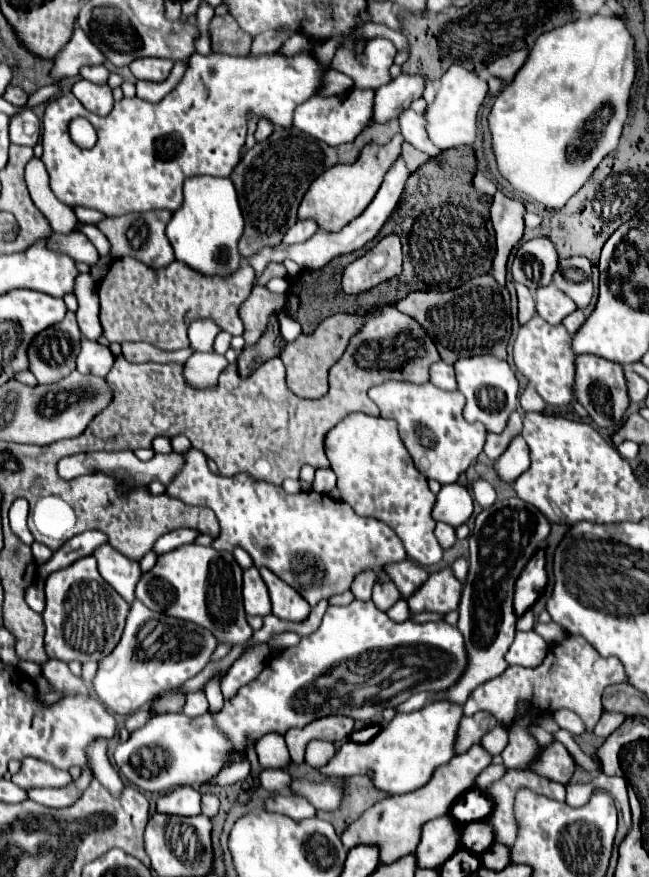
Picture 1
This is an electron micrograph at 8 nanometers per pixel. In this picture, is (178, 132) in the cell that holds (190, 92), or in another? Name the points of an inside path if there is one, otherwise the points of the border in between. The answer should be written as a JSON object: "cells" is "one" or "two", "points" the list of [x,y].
{"cells":"one","points":[[170,113]]}

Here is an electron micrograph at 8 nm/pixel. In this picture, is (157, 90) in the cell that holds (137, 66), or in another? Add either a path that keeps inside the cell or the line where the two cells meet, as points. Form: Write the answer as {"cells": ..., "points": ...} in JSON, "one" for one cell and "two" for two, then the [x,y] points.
{"cells":"two","points":[[134,80],[162,83],[169,78],[176,62]]}

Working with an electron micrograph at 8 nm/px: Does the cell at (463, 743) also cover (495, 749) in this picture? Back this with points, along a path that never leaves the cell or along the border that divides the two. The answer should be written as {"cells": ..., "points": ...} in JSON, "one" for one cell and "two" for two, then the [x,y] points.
{"cells":"two","points":[[480,743],[482,741],[482,738],[486,734],[488,734],[498,724],[500,724]]}

